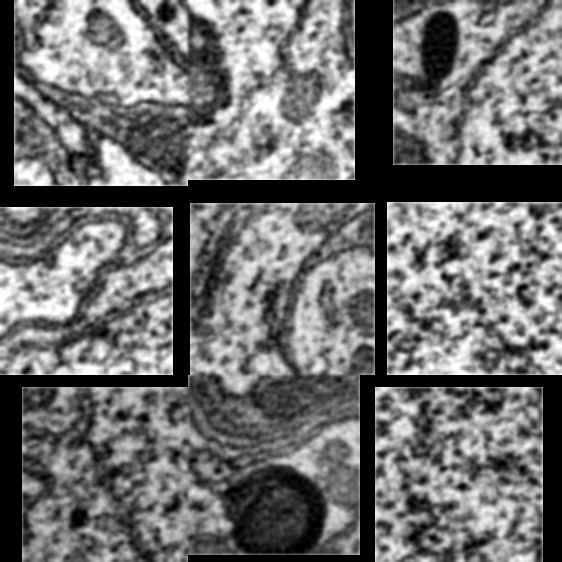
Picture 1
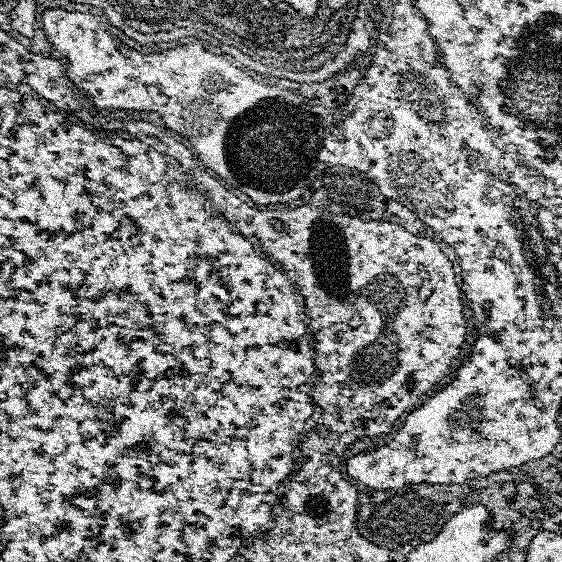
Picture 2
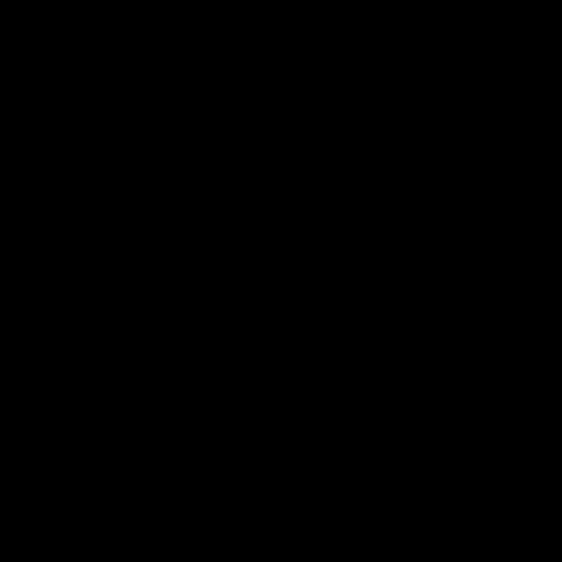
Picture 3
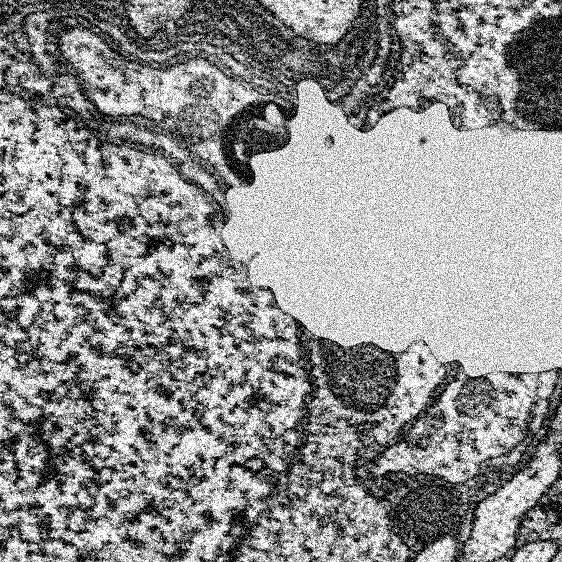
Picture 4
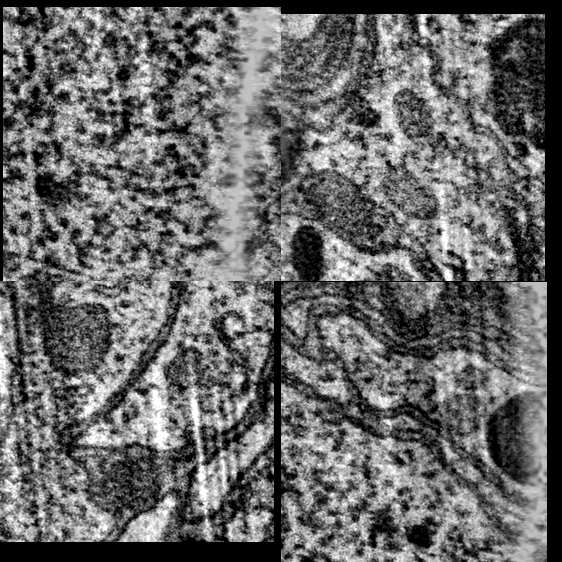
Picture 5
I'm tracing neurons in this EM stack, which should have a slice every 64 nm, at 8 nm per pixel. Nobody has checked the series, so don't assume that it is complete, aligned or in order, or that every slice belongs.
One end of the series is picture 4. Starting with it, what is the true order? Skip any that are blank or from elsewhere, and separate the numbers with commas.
4, 5, 1, 2

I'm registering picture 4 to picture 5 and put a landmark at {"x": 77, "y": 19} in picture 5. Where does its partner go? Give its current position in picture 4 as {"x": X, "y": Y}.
{"x": 75, "y": 282}

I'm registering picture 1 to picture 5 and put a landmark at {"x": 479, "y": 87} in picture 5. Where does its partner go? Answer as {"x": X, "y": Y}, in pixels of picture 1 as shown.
{"x": 232, "y": 77}

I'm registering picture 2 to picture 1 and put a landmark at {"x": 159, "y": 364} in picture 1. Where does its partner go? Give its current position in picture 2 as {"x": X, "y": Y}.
{"x": 12, "y": 158}

